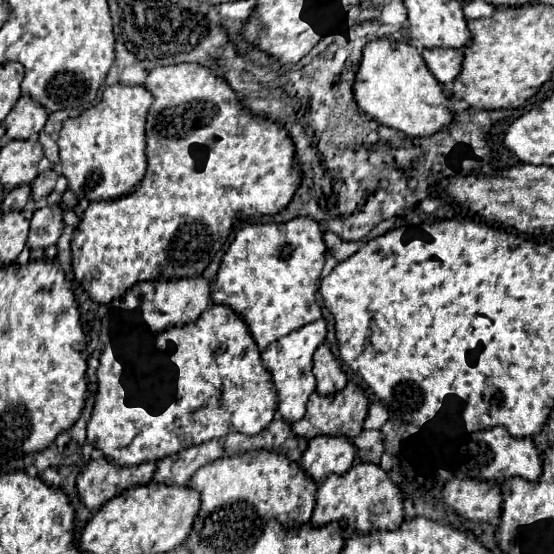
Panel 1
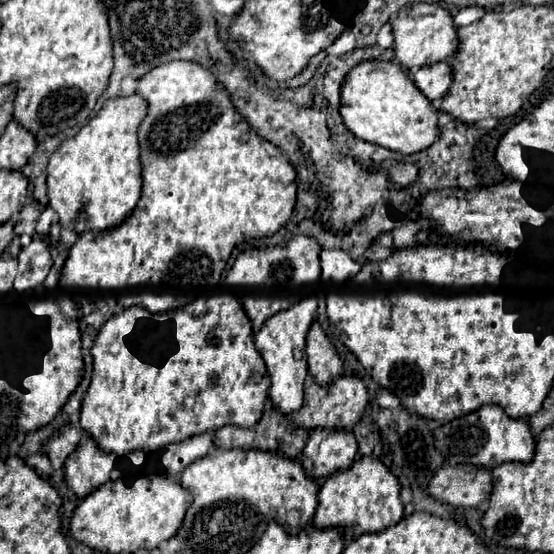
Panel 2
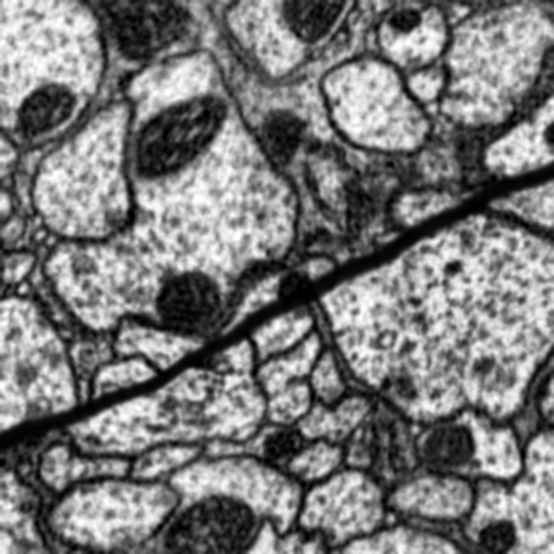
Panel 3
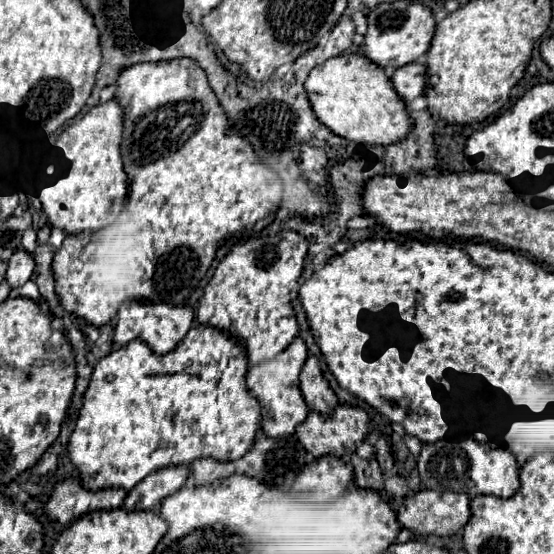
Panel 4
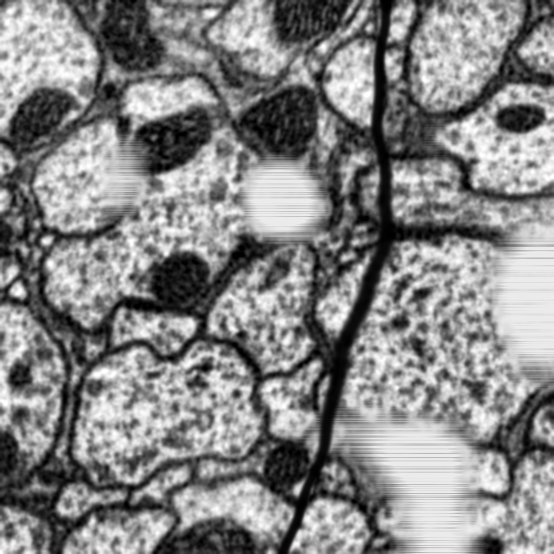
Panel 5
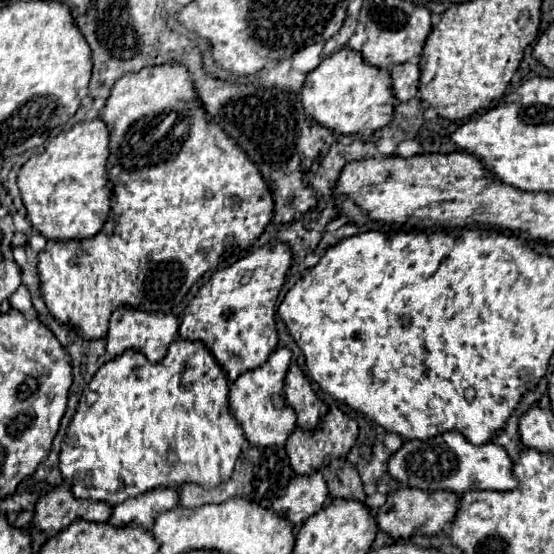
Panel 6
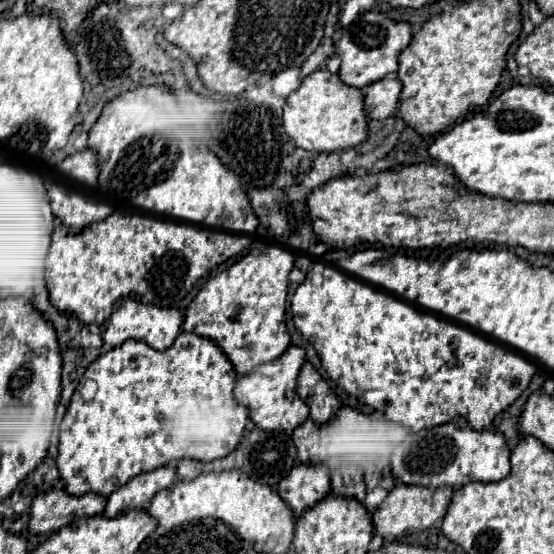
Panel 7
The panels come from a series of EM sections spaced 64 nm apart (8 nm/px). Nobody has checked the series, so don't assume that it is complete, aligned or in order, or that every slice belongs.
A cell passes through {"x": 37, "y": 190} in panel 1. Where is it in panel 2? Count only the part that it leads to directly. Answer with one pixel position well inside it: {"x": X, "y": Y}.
{"x": 26, "y": 225}

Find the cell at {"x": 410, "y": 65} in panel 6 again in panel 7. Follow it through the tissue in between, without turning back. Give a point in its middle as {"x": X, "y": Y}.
{"x": 381, "y": 100}

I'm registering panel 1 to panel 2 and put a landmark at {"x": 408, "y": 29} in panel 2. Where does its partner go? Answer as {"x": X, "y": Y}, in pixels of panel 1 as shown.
{"x": 414, "y": 12}

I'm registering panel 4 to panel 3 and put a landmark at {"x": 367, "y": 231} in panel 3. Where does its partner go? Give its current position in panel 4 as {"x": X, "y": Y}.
{"x": 353, "y": 213}

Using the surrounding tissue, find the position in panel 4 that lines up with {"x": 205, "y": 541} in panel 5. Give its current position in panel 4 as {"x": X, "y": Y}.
{"x": 191, "y": 550}

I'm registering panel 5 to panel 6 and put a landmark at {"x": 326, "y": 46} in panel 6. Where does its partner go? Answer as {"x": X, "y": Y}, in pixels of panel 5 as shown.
{"x": 339, "y": 36}

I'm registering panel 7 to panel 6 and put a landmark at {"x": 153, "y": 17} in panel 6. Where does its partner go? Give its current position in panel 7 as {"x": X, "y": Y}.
{"x": 148, "y": 30}

